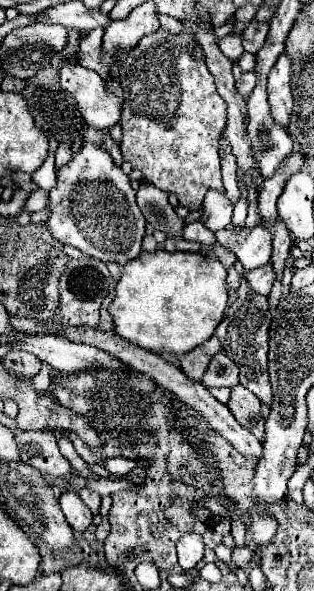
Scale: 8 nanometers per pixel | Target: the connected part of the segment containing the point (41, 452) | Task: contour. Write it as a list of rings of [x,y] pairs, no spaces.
[[[20,431],[16,435],[20,459],[52,477],[66,477],[72,471],[72,467],[60,455],[56,441],[48,433],[50,431]]]

